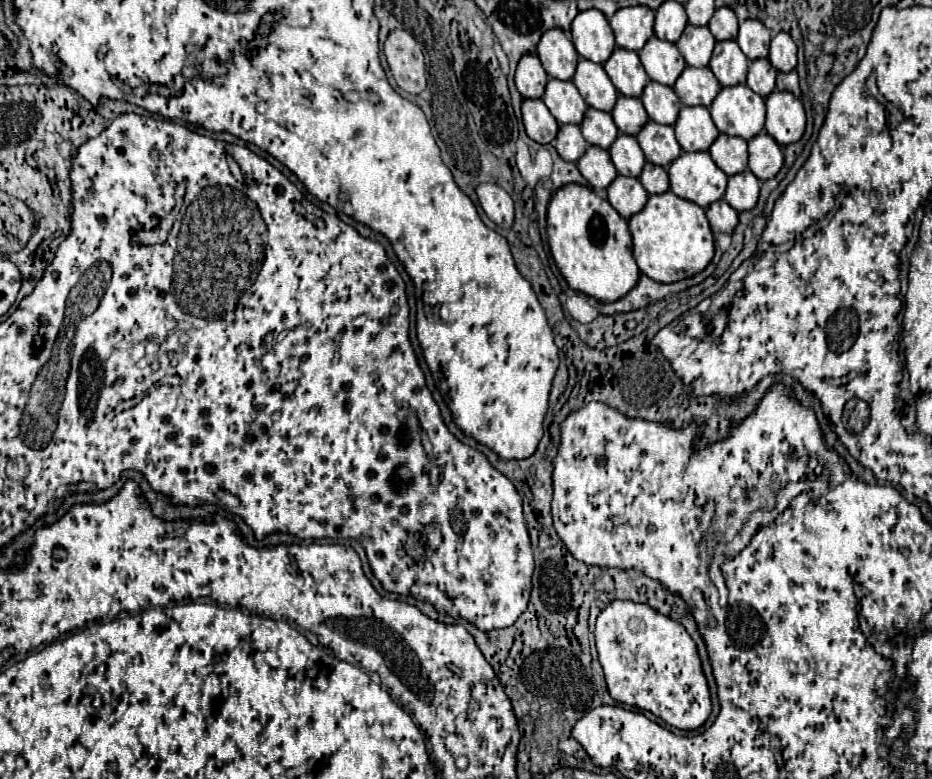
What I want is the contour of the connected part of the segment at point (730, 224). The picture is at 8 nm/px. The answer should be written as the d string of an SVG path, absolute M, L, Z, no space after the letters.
M716 200L716 204L710 204L706 208L706 216L708 216L712 232L732 234L738 224L738 212L726 200Z

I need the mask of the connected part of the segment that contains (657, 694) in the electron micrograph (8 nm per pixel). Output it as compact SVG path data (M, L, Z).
M614 600L598 614L594 636L596 636L598 660L604 668L610 696L616 702L624 702L640 710L648 710L654 716L662 718L666 724L680 730L696 730L708 720L712 712L710 688L702 672L702 660L698 656L696 642L692 640L692 636L686 632L682 624L676 624L676 620L656 612L648 604L630 602L630 600Z

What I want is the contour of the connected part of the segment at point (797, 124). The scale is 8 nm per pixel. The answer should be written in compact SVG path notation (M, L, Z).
M774 90L766 98L766 132L780 144L798 142L806 128L806 114L800 98L786 90Z

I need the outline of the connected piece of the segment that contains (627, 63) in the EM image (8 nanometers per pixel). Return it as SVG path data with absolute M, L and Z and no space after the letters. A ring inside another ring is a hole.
M616 48L604 62L604 70L610 76L616 90L624 96L638 98L648 84L648 74L640 64L640 58L632 50Z

